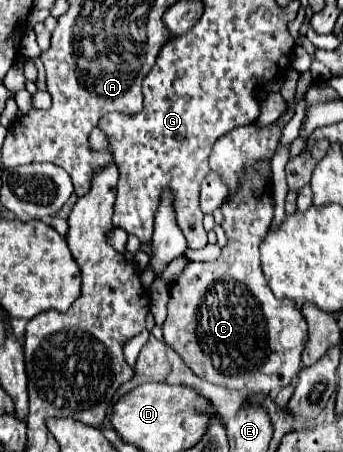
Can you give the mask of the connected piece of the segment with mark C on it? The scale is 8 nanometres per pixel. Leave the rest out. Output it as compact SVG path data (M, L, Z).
M249 124L223 134L215 142L213 152L209 156L209 164L211 170L219 172L225 184L229 186L229 198L221 206L223 212L221 228L225 230L227 244L215 262L187 264L185 272L175 280L175 284L171 284L167 320L163 322L163 340L183 358L183 362L193 370L195 376L211 384L239 390L249 396L271 396L281 388L285 388L287 384L291 384L293 378L297 378L297 374L301 372L301 352L307 342L307 324L303 314L295 304L291 304L291 300L275 300L261 272L259 246L265 240L273 218L273 196L271 182L263 180L253 170L253 162L271 156L275 152L279 136L281 136L279 130L271 128L255 130L255 126Z

